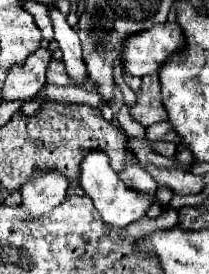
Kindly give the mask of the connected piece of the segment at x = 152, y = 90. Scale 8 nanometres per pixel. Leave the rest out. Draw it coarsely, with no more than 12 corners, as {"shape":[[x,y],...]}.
{"shape":[[158,74],[142,78],[130,114],[145,128],[168,118]]}

